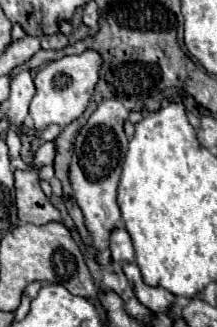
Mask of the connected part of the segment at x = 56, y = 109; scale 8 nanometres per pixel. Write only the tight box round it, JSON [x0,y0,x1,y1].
[29,49,103,129]

